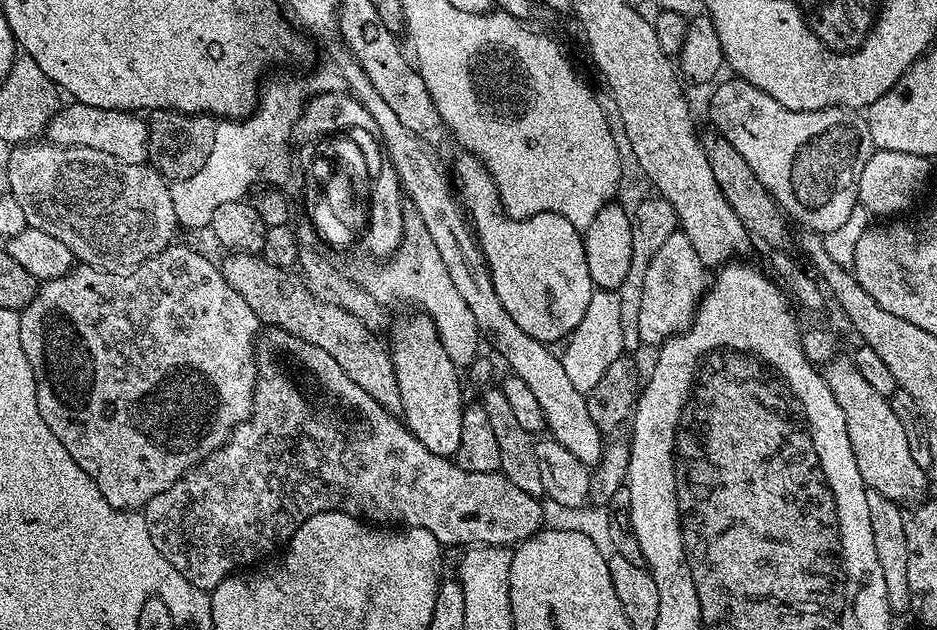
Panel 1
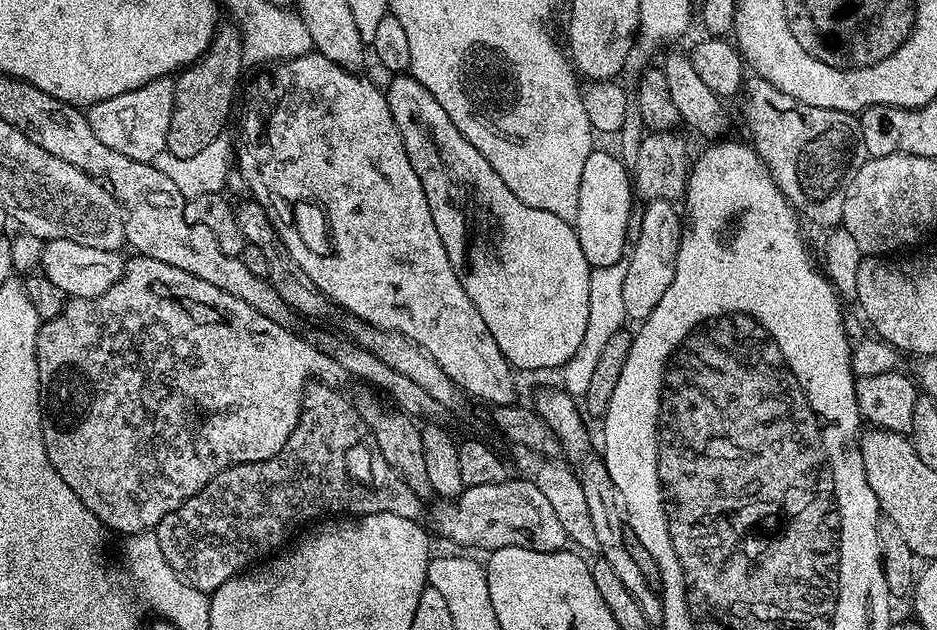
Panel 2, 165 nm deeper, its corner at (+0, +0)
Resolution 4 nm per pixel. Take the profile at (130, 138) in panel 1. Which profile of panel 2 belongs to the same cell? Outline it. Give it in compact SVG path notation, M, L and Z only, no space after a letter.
M171 79L152 80L140 89L98 102L86 112L90 130L94 130L99 141L110 146L110 150L118 150L118 154L126 154L126 158L151 164L152 159L166 149L166 134L170 134L170 114L174 114L175 89Z

